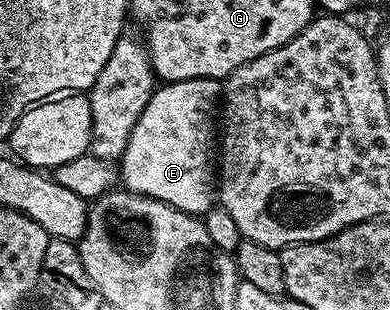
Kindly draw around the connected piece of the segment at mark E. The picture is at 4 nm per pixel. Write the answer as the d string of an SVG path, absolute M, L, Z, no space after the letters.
M216 78L168 82L155 89L120 159L120 182L129 193L167 202L195 216L204 216L212 209L216 202L216 166L210 163L210 157L216 154L214 117L220 114L223 89Z

